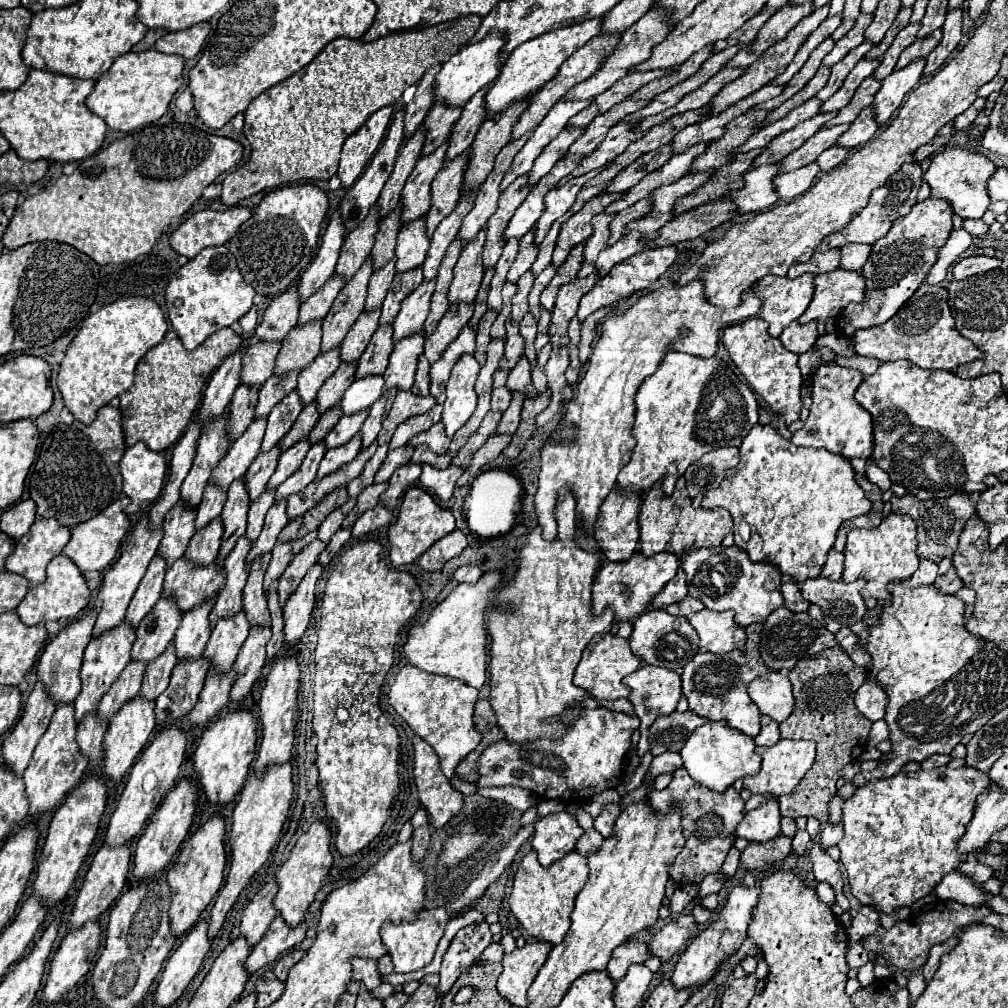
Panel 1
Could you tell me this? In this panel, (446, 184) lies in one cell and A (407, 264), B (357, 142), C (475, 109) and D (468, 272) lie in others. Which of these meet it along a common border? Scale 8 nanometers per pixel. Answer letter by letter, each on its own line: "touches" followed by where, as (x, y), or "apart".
A: touches (425, 228)
B: apart
C: touches (456, 157)
D: apart

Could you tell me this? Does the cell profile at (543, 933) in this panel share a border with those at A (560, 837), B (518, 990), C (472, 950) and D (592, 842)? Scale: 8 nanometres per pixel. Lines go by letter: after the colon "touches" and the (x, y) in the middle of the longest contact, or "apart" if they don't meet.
A: touches (553, 862)
B: touches (546, 941)
C: apart
D: touches (580, 854)

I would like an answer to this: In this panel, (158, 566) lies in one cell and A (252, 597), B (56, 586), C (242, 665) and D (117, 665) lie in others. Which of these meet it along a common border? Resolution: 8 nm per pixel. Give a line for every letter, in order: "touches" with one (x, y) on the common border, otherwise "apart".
A: apart
B: apart
C: apart
D: touches (128, 625)

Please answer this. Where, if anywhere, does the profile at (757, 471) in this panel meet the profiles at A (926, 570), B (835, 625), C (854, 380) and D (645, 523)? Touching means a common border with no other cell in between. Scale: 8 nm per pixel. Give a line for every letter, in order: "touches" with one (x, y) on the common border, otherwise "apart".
A: apart
B: touches (809, 578)
C: touches (819, 447)
D: touches (722, 508)

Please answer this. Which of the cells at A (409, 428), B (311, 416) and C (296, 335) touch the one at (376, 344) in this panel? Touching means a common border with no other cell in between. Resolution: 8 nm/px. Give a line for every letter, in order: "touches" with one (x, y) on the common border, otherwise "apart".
A: apart
B: apart
C: apart

